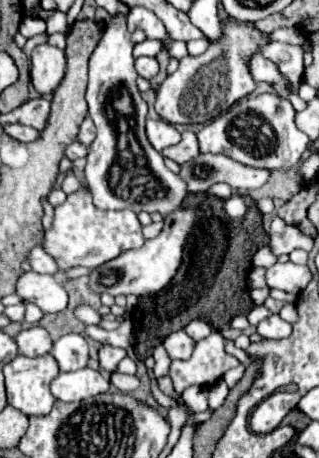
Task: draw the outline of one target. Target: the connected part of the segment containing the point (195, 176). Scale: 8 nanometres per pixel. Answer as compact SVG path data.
M200 154L196 156L194 160L186 162L180 166L180 178L186 182L186 188L188 192L206 192L210 186L218 184L218 182L226 182L230 188L234 190L256 190L260 188L262 184L266 184L266 180L270 178L270 170L266 168L252 168L252 166L246 166L246 164L240 164L236 160L232 160L230 156L224 156L224 154Z

